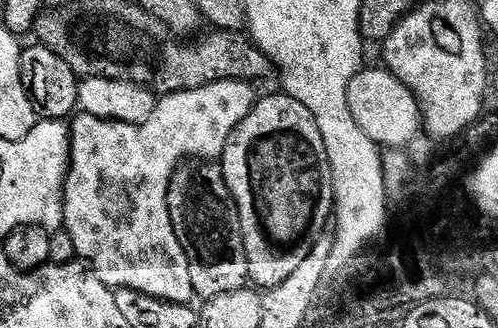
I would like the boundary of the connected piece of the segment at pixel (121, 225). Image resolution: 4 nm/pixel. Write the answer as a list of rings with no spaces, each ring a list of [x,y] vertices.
[[[211,82],[201,88],[193,88],[176,94],[164,94],[153,108],[153,116],[144,122],[116,122],[110,118],[98,118],[92,114],[76,113],[70,119],[71,131],[71,164],[67,168],[67,179],[63,185],[63,229],[73,236],[73,244],[77,247],[77,255],[101,281],[112,290],[132,290],[145,292],[157,300],[165,300],[173,304],[186,306],[196,301],[197,295],[193,288],[193,276],[189,276],[189,256],[185,256],[185,248],[181,248],[181,240],[177,240],[177,232],[173,228],[173,220],[169,216],[169,184],[175,175],[175,169],[183,165],[185,160],[219,160],[231,133],[249,116],[257,101],[256,87],[250,82]]]

